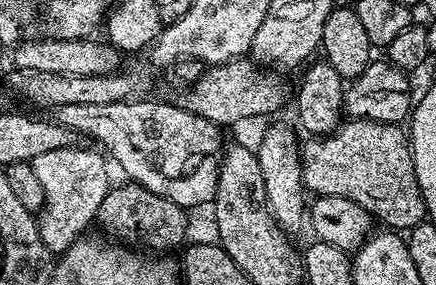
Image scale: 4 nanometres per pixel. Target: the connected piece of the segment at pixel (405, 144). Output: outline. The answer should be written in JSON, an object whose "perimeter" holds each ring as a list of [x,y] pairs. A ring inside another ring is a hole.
{"perimeter":[[[350,119],[333,133],[307,138],[301,144],[300,158],[302,186],[307,192],[348,197],[387,228],[398,229],[402,223],[402,195],[419,198],[410,136],[399,124]]]}

